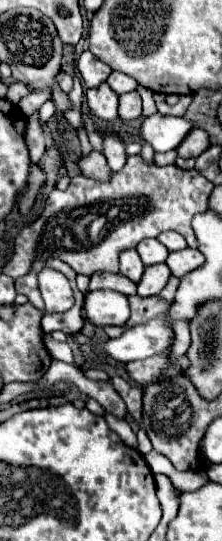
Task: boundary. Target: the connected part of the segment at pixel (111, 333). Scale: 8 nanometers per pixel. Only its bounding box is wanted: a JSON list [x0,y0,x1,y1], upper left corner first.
[106,277,180,337]

